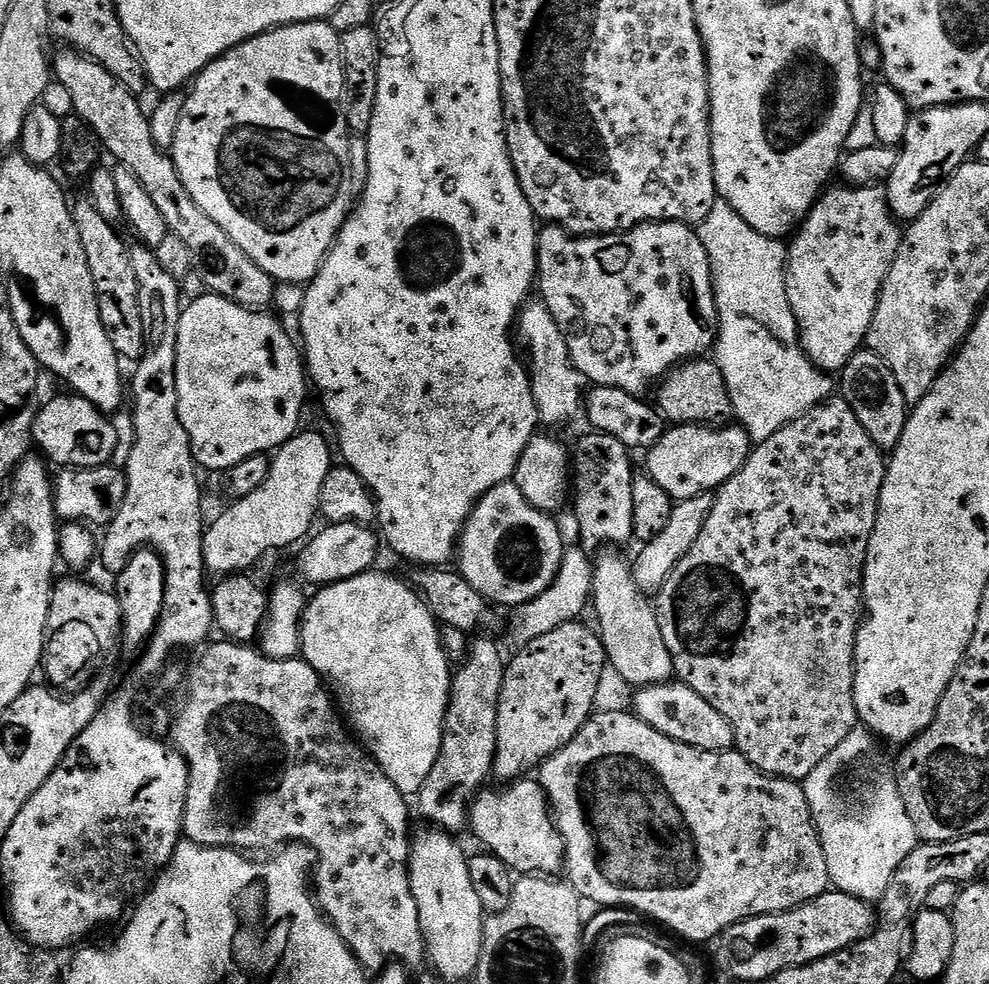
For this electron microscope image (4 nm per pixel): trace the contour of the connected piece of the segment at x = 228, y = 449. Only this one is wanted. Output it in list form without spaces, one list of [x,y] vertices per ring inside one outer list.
[[[205,294],[191,301],[181,311],[178,322],[178,346],[176,347],[176,381],[178,382],[178,418],[182,418],[182,426],[186,426],[186,434],[192,443],[192,453],[196,456],[196,463],[201,469],[209,468],[212,472],[227,473],[228,469],[238,466],[251,456],[262,456],[285,444],[295,436],[301,427],[300,415],[304,412],[304,380],[306,384],[306,364],[302,359],[301,349],[297,341],[288,337],[288,332],[264,310],[243,308],[221,296]]]

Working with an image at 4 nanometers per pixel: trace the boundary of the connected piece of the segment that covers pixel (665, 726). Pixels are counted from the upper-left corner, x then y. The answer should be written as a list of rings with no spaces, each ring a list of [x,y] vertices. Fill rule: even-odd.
[[[652,684],[649,688],[639,689],[635,695],[635,716],[642,722],[654,726],[654,730],[666,734],[666,738],[674,738],[686,746],[711,752],[726,752],[735,745],[736,735],[730,722],[726,722],[726,718],[722,718],[722,714],[718,714],[718,710],[714,710],[714,706],[710,706],[710,702],[702,698],[702,694],[690,690],[688,684]]]

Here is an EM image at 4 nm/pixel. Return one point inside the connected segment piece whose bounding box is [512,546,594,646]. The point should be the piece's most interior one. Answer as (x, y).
(562, 603)

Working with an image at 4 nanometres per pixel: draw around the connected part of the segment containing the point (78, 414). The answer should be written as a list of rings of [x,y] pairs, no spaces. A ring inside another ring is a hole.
[[[75,394],[67,395],[54,397],[44,409],[36,412],[36,421],[32,423],[35,447],[40,447],[39,451],[53,465],[60,464],[56,466],[97,468],[109,463],[116,449],[115,423],[88,400]]]

